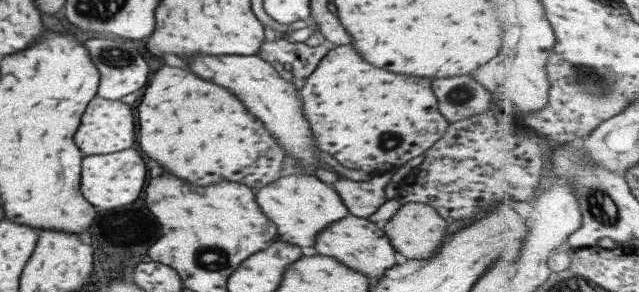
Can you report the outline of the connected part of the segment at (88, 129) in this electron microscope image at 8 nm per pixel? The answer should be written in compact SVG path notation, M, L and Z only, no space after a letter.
M93 97L84 108L79 128L75 132L75 146L83 156L89 154L111 154L129 148L133 142L133 114L128 104L121 101Z

